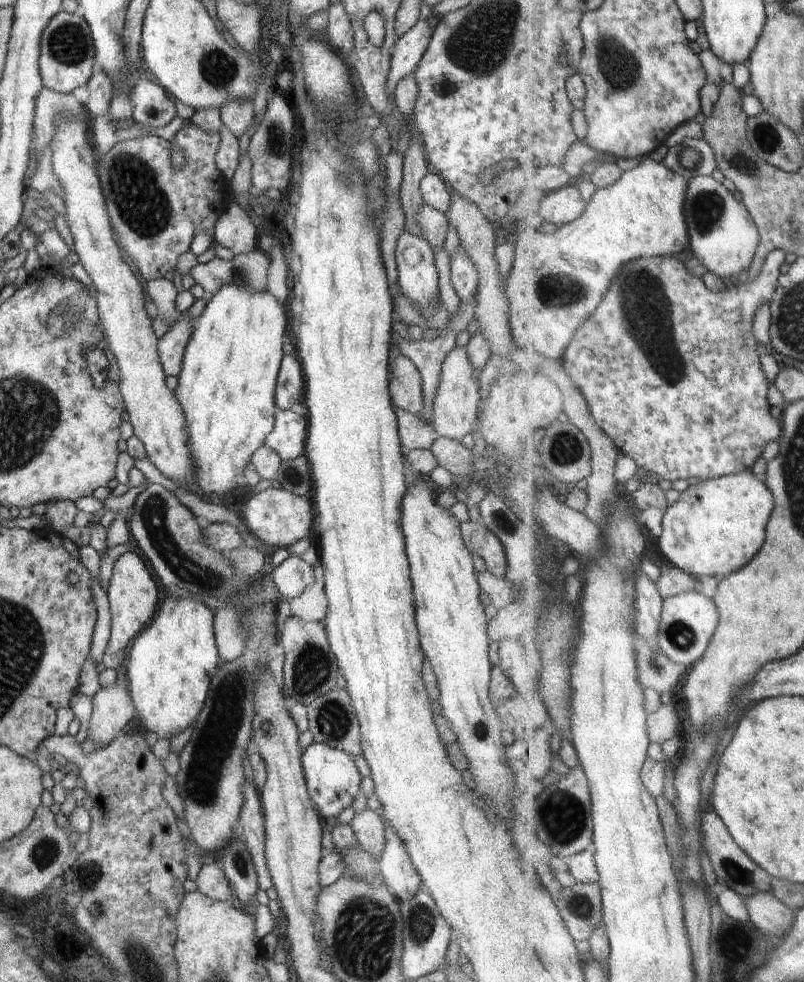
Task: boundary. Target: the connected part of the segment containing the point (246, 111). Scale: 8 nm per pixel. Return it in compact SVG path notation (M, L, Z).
M232 100L228 104L224 104L219 110L222 123L236 138L252 132L254 124L254 108L253 102L250 100Z

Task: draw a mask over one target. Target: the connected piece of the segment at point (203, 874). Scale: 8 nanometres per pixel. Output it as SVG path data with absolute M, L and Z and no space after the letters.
M215 863L204 864L194 881L198 885L198 891L211 900L231 902L234 898L230 882L226 879L224 870L218 868Z

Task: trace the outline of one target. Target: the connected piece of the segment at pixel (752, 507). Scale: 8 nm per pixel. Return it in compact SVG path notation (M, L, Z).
M754 471L704 479L668 508L659 548L673 565L696 578L729 577L761 553L776 506L774 492Z

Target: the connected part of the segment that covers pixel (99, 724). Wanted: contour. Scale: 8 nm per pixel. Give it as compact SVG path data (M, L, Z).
M119 667L115 671L116 682L112 686L101 686L92 696L93 710L87 739L96 742L98 749L106 748L122 733L126 724L138 716L130 698L126 668Z

